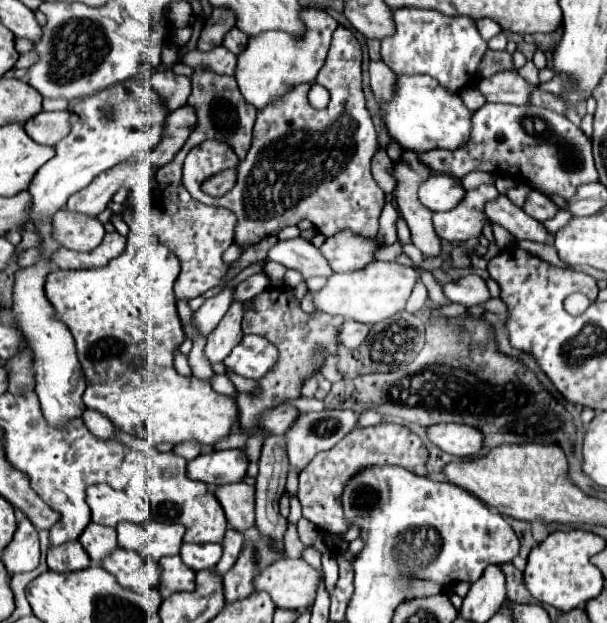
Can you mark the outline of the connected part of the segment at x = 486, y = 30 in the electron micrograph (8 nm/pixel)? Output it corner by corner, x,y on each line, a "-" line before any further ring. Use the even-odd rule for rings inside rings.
479,19
479,21
477,21
477,29
479,29
479,33
481,33
481,37
483,37
485,41
489,41
489,39
495,37
497,33
501,33
499,23
495,23
495,21
491,21
491,19

